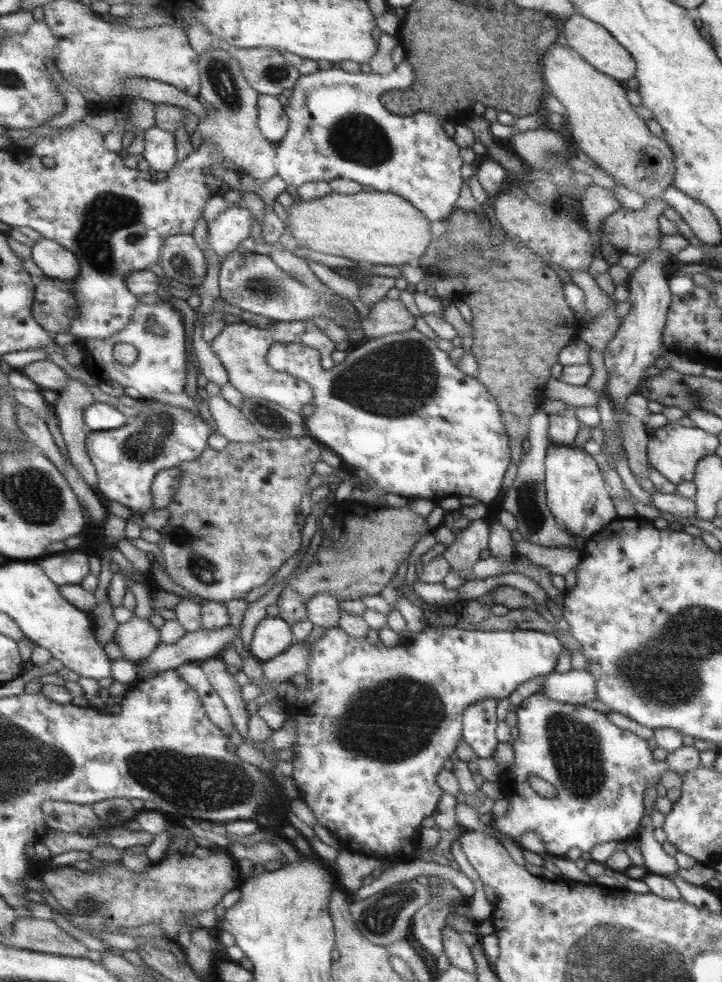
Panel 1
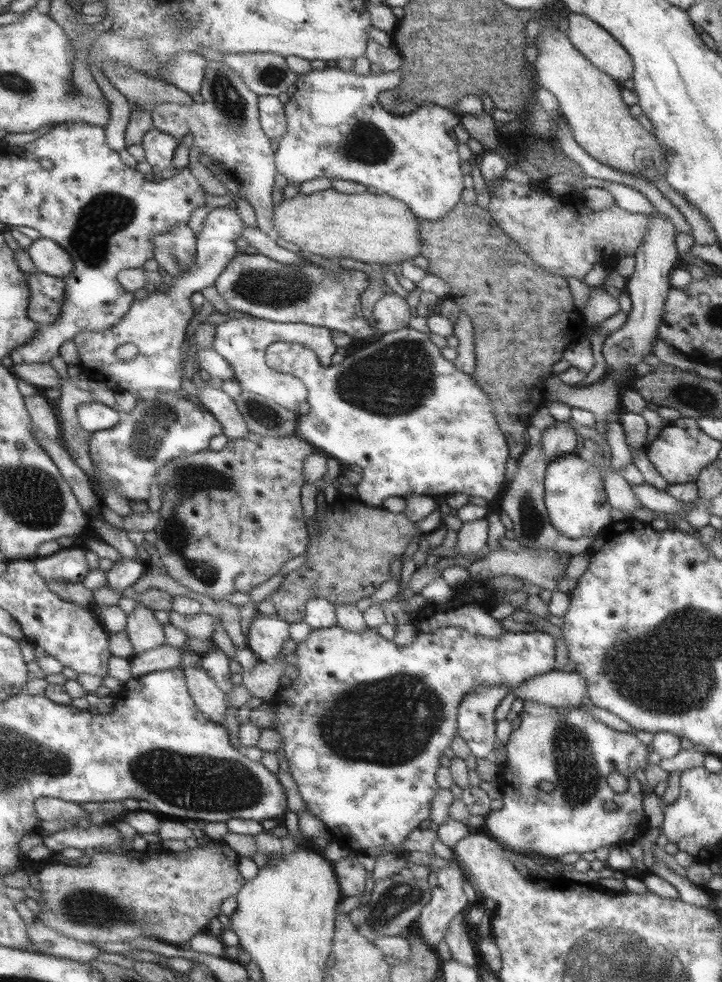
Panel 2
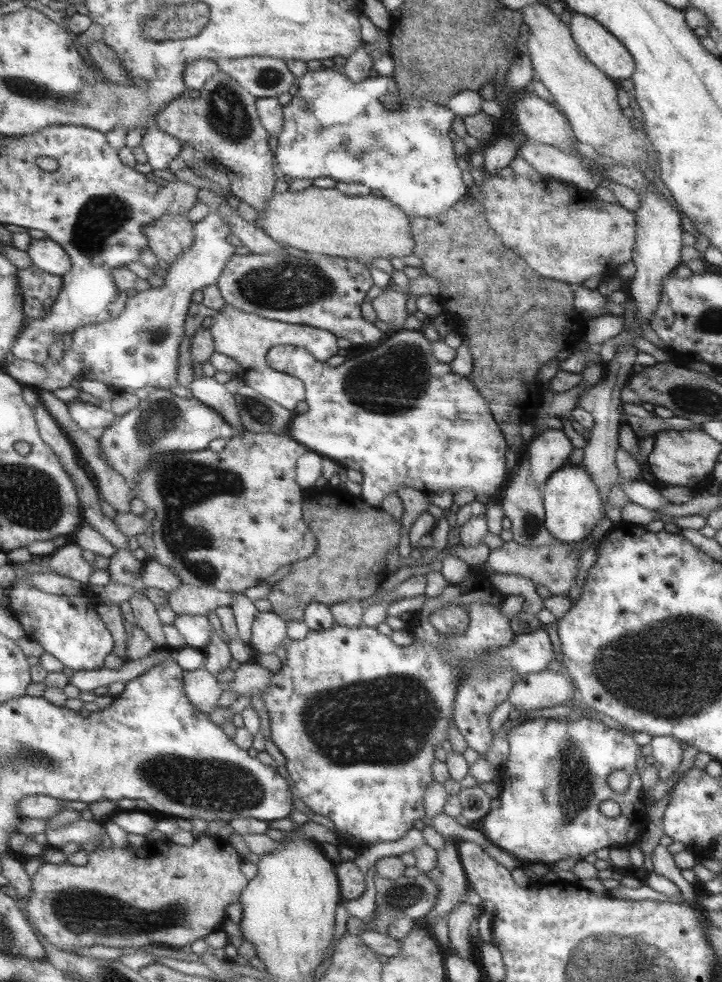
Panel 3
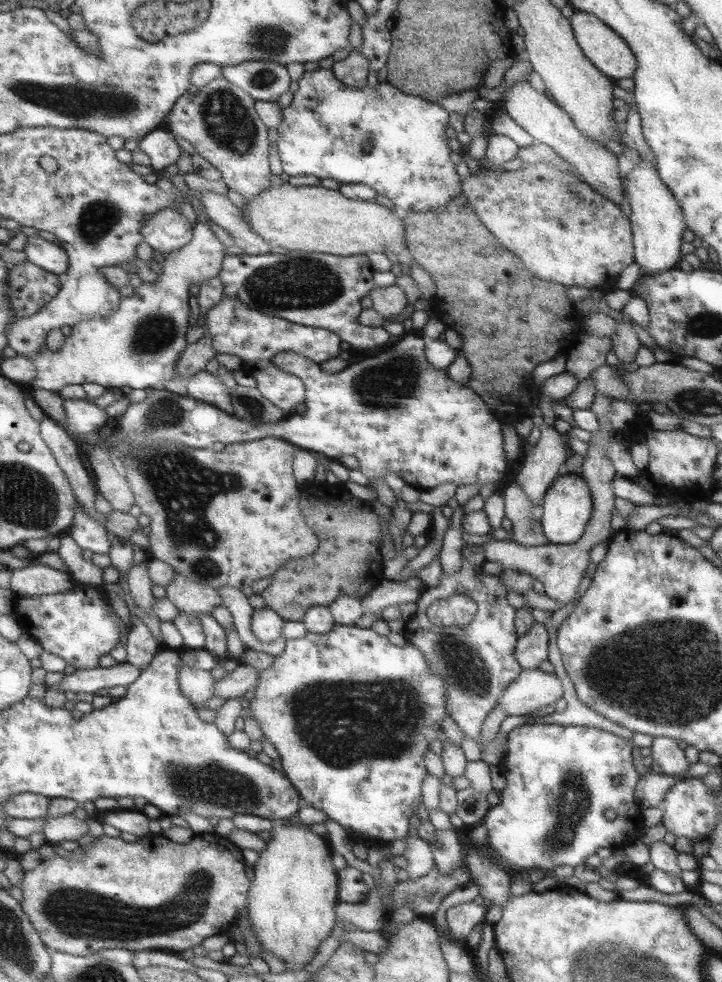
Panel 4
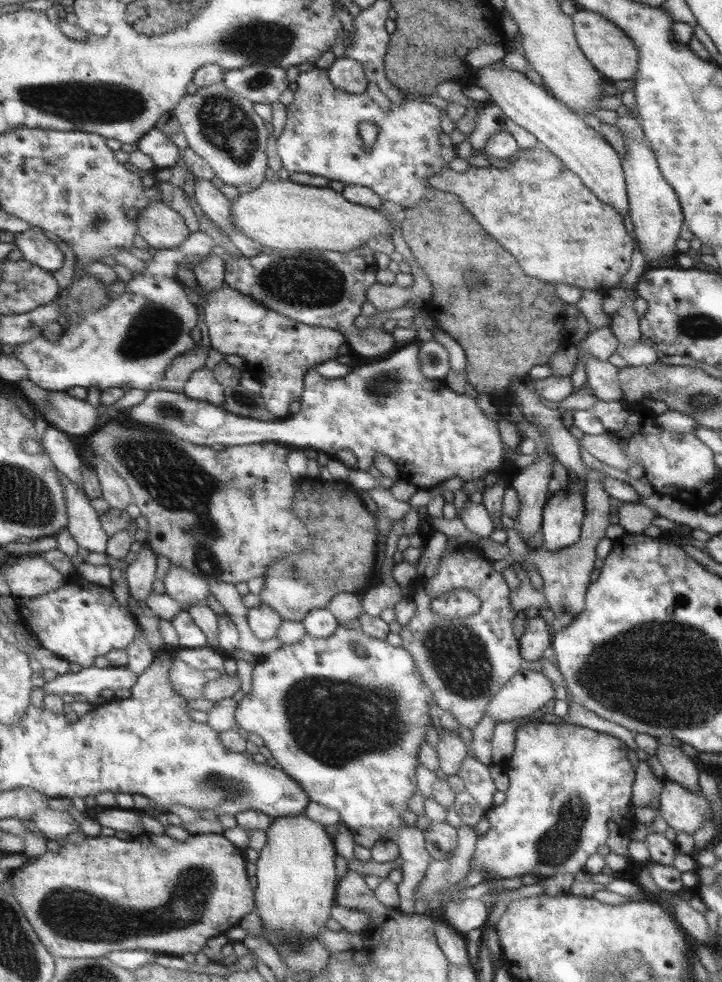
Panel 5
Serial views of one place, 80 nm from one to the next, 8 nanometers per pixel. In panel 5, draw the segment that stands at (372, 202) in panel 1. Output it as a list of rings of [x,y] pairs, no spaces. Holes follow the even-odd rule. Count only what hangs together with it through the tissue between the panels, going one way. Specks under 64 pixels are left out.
[[[278,179],[275,182],[263,181],[257,189],[239,193],[230,201],[230,217],[234,229],[245,234],[245,238],[257,242],[261,247],[269,250],[300,250],[301,252],[331,252],[349,253],[357,247],[370,245],[375,237],[391,237],[391,222],[387,221],[385,212],[372,209],[354,202],[349,202],[343,195],[331,188],[317,188],[315,186],[299,185],[289,180]]]

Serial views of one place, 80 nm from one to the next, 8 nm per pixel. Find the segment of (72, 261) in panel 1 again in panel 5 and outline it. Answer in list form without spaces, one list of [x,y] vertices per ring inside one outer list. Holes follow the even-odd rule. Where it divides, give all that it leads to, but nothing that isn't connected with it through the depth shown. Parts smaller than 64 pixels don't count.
[[[31,228],[13,234],[13,244],[23,255],[22,260],[40,266],[43,270],[52,273],[63,266],[63,252],[38,229]]]

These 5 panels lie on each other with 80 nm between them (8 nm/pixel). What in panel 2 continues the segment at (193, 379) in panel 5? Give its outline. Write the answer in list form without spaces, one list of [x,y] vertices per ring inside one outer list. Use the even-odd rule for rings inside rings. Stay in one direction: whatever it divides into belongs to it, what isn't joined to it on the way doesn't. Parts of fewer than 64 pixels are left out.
[[[207,382],[197,390],[197,398],[220,424],[222,434],[228,440],[245,438],[250,432],[241,413],[237,410],[234,399],[225,395],[221,388],[212,388]]]

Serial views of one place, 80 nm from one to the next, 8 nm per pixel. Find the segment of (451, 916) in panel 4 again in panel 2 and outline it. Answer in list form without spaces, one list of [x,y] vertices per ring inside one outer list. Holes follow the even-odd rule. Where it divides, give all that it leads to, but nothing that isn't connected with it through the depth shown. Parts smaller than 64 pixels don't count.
[[[462,912],[457,913],[448,924],[444,934],[451,958],[465,966],[477,966],[479,960],[473,944],[469,942],[469,925]]]

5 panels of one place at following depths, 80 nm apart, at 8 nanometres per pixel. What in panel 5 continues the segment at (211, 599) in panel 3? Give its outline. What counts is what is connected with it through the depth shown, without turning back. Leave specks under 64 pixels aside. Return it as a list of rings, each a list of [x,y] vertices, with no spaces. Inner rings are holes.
[[[170,566],[162,580],[164,594],[179,603],[183,610],[189,605],[207,605],[208,584],[188,569]]]

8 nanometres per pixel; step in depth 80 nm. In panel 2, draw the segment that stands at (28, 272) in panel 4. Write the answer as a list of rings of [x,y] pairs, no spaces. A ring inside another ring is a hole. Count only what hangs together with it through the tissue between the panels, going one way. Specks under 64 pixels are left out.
[[[36,270],[29,273],[28,286],[28,317],[38,324],[53,324],[60,314],[64,299],[64,280]]]

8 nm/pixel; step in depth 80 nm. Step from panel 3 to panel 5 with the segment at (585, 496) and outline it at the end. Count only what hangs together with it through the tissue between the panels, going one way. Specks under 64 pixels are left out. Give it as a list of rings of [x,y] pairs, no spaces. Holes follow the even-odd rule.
[[[568,486],[551,492],[542,510],[539,536],[547,550],[577,542],[585,512],[584,493]]]

